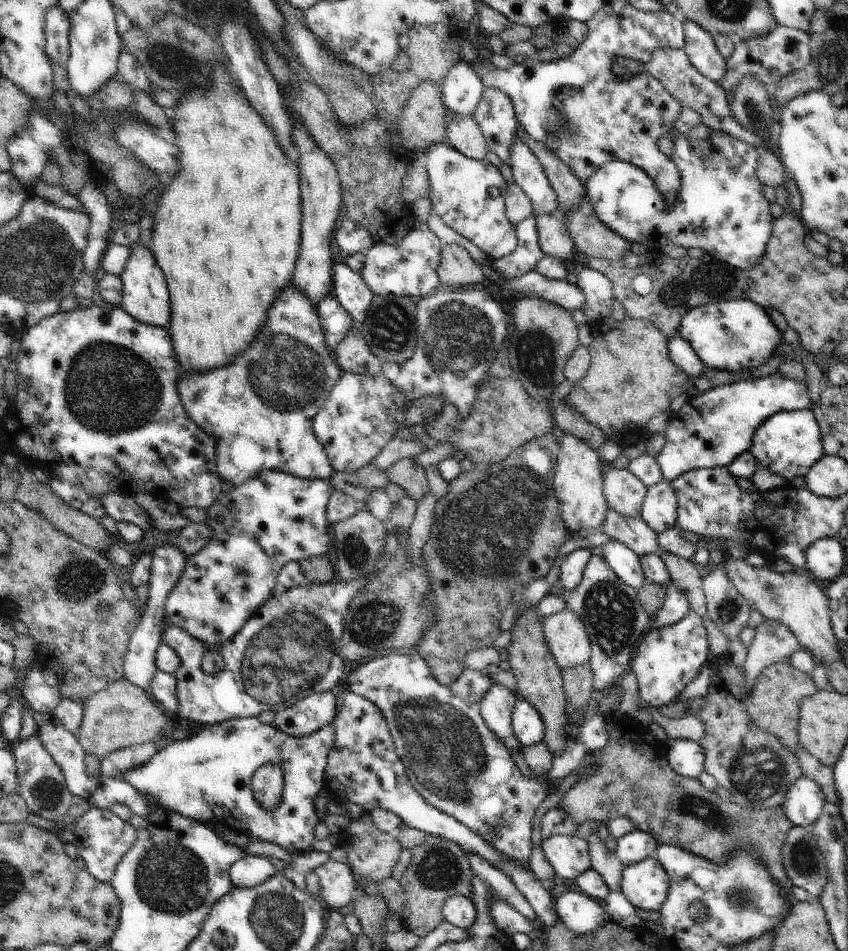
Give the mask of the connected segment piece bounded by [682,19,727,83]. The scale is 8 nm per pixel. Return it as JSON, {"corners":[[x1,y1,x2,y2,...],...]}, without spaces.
{"corners":[[683,20,685,29,685,46,690,63,709,80,720,83,727,72,727,60,716,49,713,34,694,22]]}

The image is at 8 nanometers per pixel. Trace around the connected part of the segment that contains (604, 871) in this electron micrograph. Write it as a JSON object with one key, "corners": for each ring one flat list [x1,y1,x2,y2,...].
{"corners":[[594,832,586,841,589,849,591,868,595,869,602,877,608,888,612,891,621,891,620,880,625,870,624,864,608,851,606,844]]}

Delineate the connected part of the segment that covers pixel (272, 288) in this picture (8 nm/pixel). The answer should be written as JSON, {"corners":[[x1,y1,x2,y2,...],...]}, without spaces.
{"corners":[[222,64,216,66,214,74,214,88,210,92,192,92,186,96,186,100,176,106,176,112,170,112,170,123,174,126,178,146,182,150,182,170,172,178,172,184,166,188,166,192,158,198,158,208,154,214,154,236,150,245,151,252,156,256,156,262,162,266,168,286,170,286,170,296,172,296,172,320,170,320,170,338,174,346,176,360,180,364,180,372,208,372,214,368,222,368,232,364,236,354,244,352,250,348,254,338,260,334,268,320,268,308,276,300,276,296,285,290,291,283,295,263,300,253,301,240,301,194,299,188,300,172,298,166,281,149,274,134,268,126,264,126,262,118,252,110,252,106,244,100,238,98,238,88,232,84,230,74,224,72]]}

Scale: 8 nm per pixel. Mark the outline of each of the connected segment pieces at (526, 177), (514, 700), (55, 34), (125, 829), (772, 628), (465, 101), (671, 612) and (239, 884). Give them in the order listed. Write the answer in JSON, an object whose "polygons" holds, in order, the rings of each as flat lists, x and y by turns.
{"polygons":[[[516,139,512,144,510,167,514,174,514,183,522,188,533,205,533,215,552,215,557,212,559,201,550,185,544,168,534,157,534,154]],[[494,683,480,702,484,723,500,738,510,752,514,749,522,750,511,728,511,715,520,700,516,691,510,690,508,686]],[[59,4,52,6,47,13,45,36,47,39,45,54,49,57,49,62,58,64,64,68,70,57,69,33,71,22,60,8]],[[92,806,76,821,76,829,73,833,76,837,74,845,86,863,85,870,96,878,96,881,110,883,120,860,136,843,138,830,129,822,124,822,115,816,109,809,101,810]],[[766,619,757,628,756,636,747,648,744,668,749,692,756,685,762,670,802,649,796,636,790,633,787,627,777,621]],[[464,60,446,74,440,86,444,107,456,117,472,117,485,90,480,78]],[[669,582,665,590,665,602,659,614,652,620,652,628,662,629,676,625,690,612,687,594,677,585]],[[246,855,230,866,229,876,233,888,246,889,261,886,277,872,276,866,267,858]]]}

